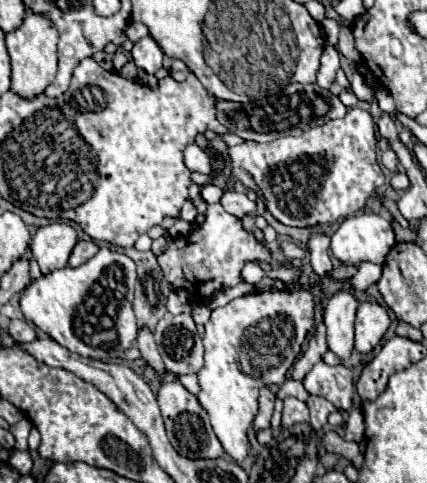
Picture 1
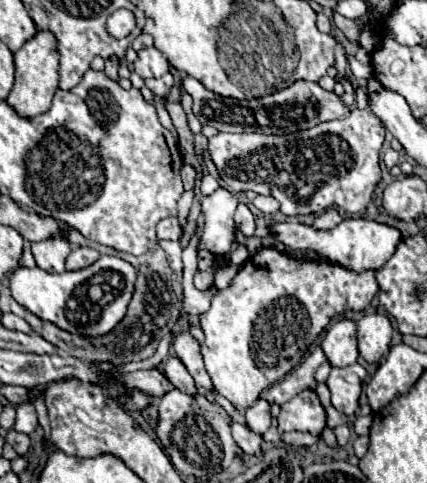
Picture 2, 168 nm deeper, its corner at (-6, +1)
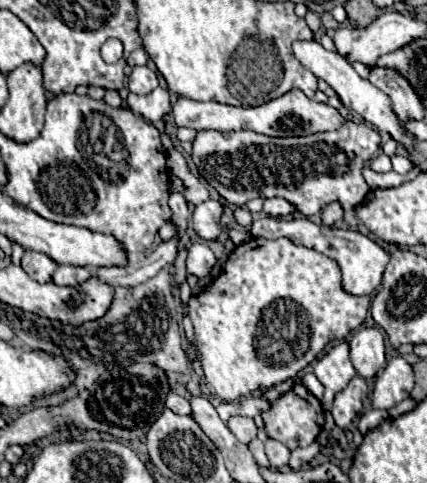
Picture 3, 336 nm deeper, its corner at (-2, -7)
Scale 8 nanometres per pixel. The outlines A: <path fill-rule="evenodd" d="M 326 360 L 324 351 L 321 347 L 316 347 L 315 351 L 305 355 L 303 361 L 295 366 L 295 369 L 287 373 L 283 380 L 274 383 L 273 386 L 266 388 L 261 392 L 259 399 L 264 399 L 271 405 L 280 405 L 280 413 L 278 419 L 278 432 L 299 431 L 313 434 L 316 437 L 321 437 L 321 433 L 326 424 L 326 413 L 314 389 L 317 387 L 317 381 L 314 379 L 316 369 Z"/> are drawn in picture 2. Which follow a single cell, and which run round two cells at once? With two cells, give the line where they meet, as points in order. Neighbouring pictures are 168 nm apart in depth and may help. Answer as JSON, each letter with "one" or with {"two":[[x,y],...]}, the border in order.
{"A":{"two":[[313,390],[309,388],[304,389],[280,405]]}}

